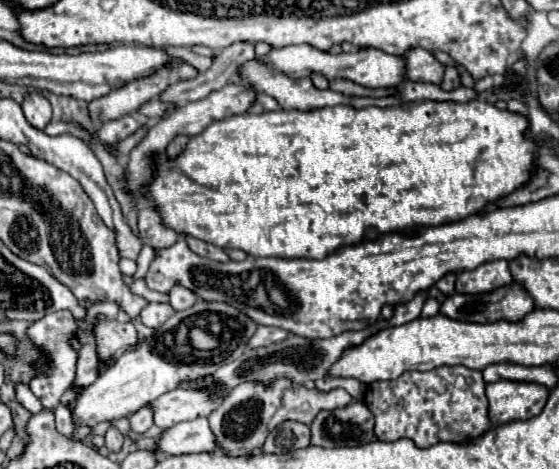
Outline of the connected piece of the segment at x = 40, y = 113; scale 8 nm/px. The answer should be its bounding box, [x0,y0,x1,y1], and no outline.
[22,93,52,129]

